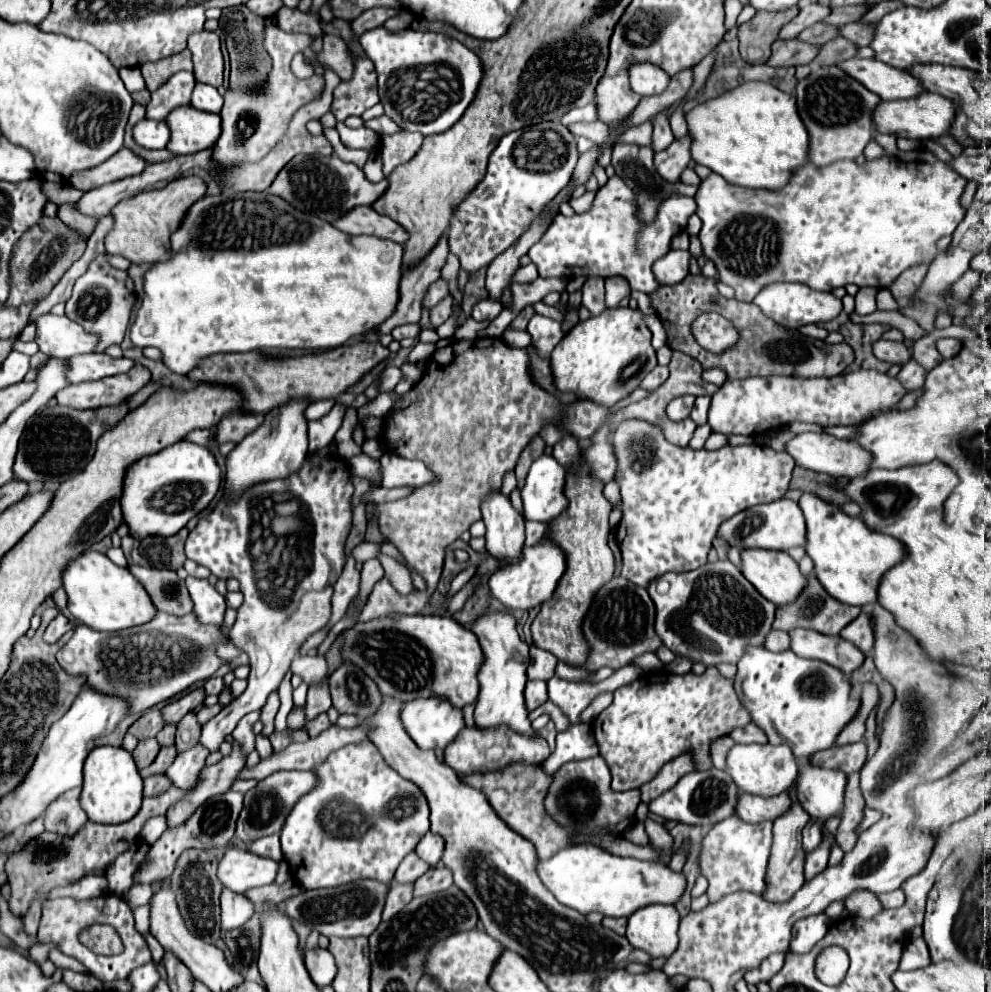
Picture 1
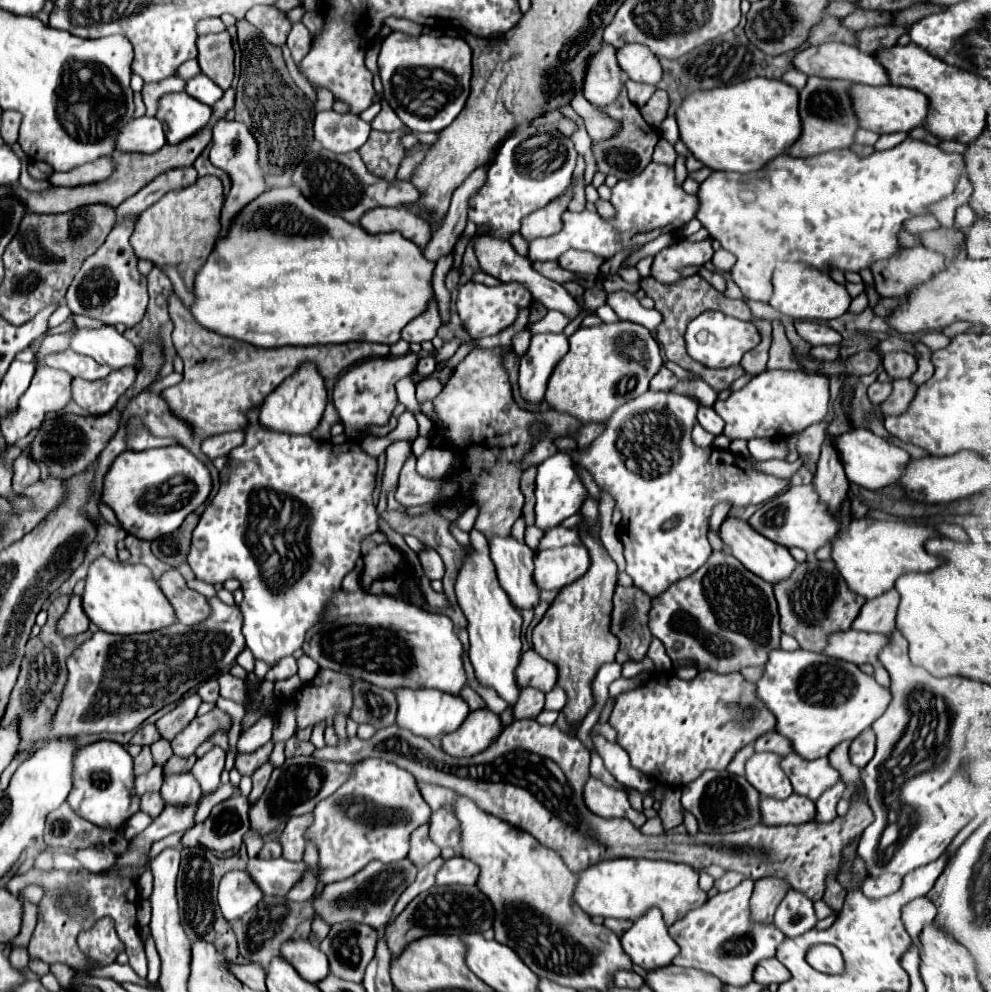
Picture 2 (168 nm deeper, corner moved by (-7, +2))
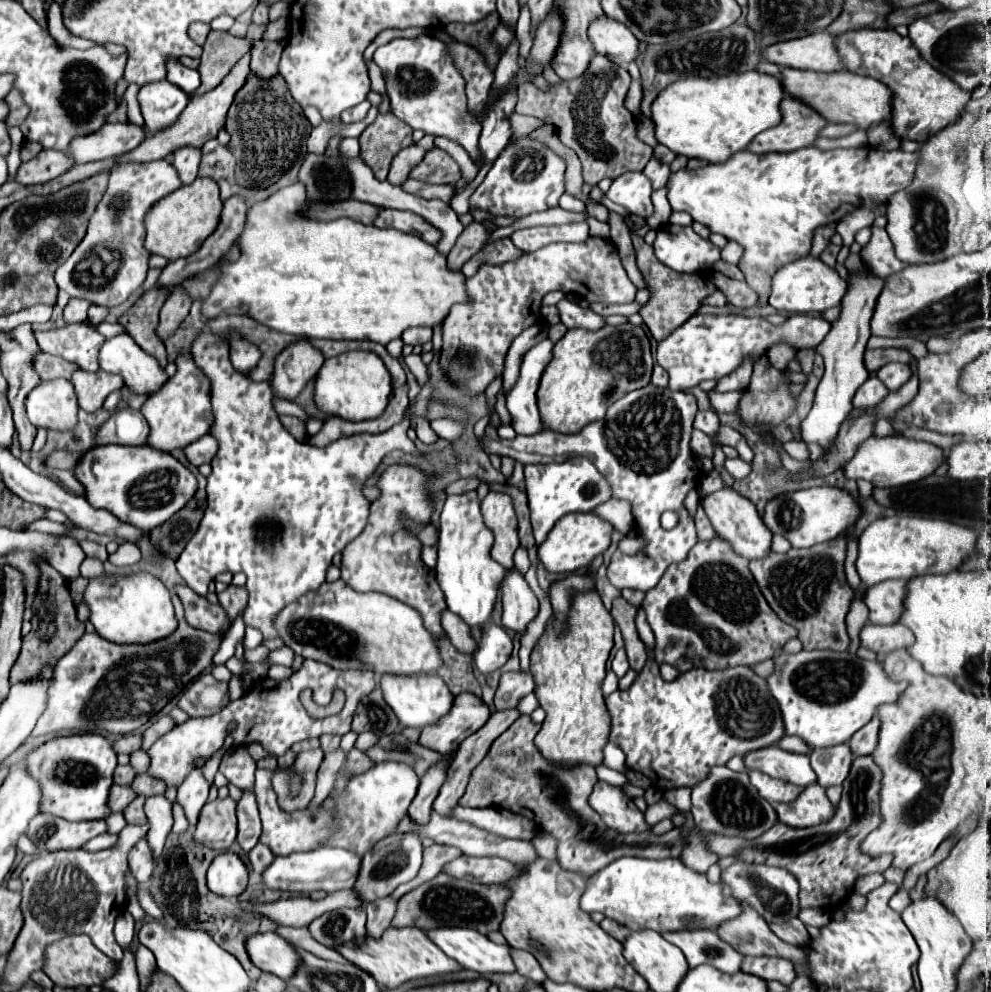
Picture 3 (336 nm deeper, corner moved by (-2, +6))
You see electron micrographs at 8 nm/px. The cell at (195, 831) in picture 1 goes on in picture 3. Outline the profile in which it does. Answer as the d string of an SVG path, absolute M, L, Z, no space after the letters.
M230 797L206 803L200 811L194 839L214 849L228 849L236 841L236 803Z

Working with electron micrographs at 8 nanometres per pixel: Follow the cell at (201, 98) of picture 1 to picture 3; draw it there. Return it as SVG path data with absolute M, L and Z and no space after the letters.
M170 57L166 59L166 79L174 85L178 85L182 91L186 93L192 93L196 91L196 87L200 87L200 75L196 69L190 69L190 67L184 67L178 57Z

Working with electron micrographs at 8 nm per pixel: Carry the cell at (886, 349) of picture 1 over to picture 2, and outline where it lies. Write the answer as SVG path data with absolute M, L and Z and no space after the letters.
M891 351L891 353L885 353L883 365L885 365L885 371L893 379L903 379L903 377L911 377L915 373L917 357L911 353L905 353L905 351Z

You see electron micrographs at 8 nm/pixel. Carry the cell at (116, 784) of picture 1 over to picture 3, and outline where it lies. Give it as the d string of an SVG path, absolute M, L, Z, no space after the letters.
M96 733L54 737L26 755L28 773L40 783L40 813L56 815L66 821L90 821L110 815L106 799L116 765L112 745Z

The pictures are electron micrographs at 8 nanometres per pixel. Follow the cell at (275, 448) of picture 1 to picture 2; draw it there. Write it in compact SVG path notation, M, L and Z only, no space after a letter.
M301 367L301 371L293 375L293 379L285 379L285 383L281 383L281 387L277 387L277 391L273 391L269 399L265 399L265 407L261 407L259 413L259 423L267 431L287 435L311 435L311 431L317 429L323 417L325 405L327 405L327 389L321 375L317 375L313 367Z

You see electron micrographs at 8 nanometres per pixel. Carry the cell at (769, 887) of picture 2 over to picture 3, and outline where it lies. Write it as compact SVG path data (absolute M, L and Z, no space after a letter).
M742 903L744 911L740 917L730 919L728 923L720 925L718 935L722 941L732 945L742 955L768 955L768 957L782 957L792 963L804 963L804 951L790 943L778 939L768 923L746 903Z

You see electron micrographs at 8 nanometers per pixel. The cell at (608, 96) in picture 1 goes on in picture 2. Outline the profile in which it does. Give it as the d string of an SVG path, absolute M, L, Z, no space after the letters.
M603 43L603 49L595 55L589 67L589 75L585 77L585 99L589 99L597 107L609 107L625 89L623 71L617 63L613 47Z

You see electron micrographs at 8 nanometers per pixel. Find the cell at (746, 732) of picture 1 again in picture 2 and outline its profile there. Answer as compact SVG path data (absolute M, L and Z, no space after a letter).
M769 731L769 733L761 735L761 737L757 737L755 743L753 743L755 751L773 751L773 753L779 753L779 755L789 753L787 745L789 745L789 741L783 735L779 735L777 731Z

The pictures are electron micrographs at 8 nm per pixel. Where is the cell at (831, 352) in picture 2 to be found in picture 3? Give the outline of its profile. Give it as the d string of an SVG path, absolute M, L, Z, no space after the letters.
M804 349L804 351L798 351L798 353L796 353L796 359L798 359L798 363L800 363L800 367L802 367L802 373L804 373L806 377L812 373L814 355L816 355L814 349Z

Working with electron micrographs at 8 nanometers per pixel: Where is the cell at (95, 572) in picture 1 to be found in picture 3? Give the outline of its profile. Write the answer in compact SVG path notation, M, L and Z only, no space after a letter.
M134 573L134 575L118 575L116 579L100 577L90 579L86 587L84 601L90 607L90 623L96 627L104 639L112 643L154 643L166 639L176 631L178 621L174 617L174 607L170 601L170 591L164 587L160 579L150 573Z

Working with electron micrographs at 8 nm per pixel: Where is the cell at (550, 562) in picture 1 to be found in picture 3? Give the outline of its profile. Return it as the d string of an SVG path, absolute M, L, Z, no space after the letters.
M570 513L566 515L538 547L538 555L552 573L574 573L586 569L596 555L602 555L610 547L614 525L596 513Z

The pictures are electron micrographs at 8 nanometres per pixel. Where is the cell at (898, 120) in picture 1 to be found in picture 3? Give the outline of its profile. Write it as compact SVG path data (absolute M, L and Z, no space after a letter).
M782 69L780 79L784 93L794 99L808 103L814 111L818 111L830 123L852 123L860 129L868 129L872 123L882 119L890 119L890 89L884 83L878 83L872 77L856 75L850 71L834 71L834 73L818 73L818 71L798 71L798 69Z

